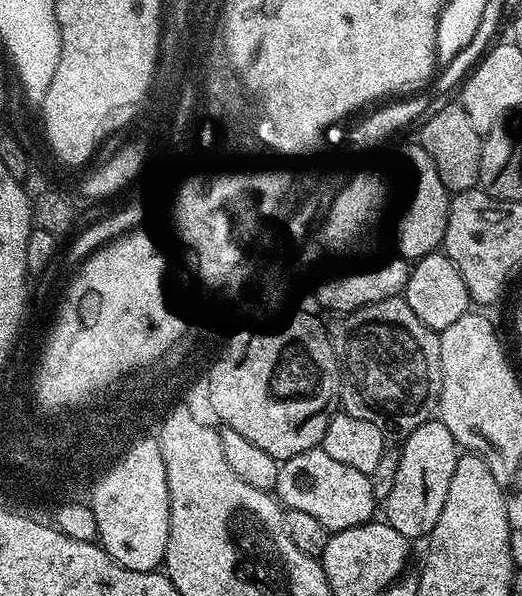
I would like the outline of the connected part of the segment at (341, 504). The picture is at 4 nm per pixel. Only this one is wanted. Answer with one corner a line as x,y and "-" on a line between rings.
319,446
280,461
275,495
286,509
303,510
303,514
311,514
311,518
323,522
331,534
370,523
374,519
373,511
379,508
379,502
373,497
372,479
331,458

